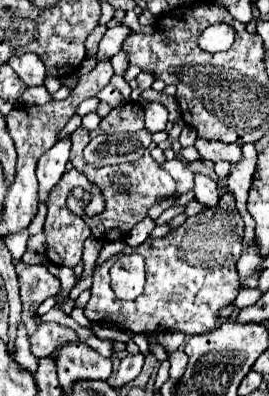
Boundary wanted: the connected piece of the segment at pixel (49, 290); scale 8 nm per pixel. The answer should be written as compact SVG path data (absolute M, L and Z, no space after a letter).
M24 262L16 264L16 274L20 280L24 320L28 320L34 306L44 302L50 294L58 292L58 278L50 274L46 266L28 266Z

